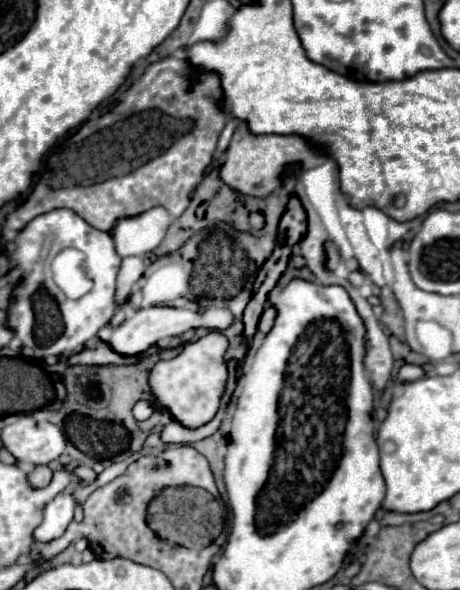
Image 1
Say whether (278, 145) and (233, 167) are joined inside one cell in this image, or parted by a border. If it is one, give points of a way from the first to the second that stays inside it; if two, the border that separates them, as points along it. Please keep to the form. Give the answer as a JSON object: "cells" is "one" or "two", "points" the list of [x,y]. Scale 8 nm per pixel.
{"cells":"one","points":[[253,153]]}

